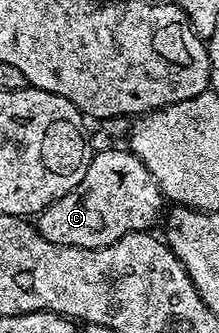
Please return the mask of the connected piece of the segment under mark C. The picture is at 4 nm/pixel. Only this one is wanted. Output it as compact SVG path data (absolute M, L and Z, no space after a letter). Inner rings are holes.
M112 148L94 153L87 164L87 172L83 172L83 180L79 180L79 184L75 184L75 188L71 188L67 196L59 196L59 200L55 200L46 210L36 215L35 225L43 240L51 240L51 244L67 244L84 250L94 250L100 246L112 246L128 234L148 231L149 225L157 217L162 217L161 202L163 203L161 188L151 172L147 172L143 160L135 157L128 148Z

